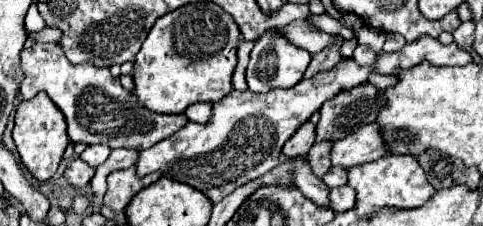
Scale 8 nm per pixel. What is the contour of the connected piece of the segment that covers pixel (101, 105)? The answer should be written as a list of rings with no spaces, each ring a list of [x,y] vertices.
[[[33,44],[21,52],[21,96],[33,98],[37,90],[49,94],[57,108],[65,114],[67,134],[71,142],[107,144],[109,148],[151,148],[159,140],[175,134],[189,120],[185,114],[155,114],[137,104],[133,92],[127,92],[119,78],[113,78],[109,68],[95,68],[93,64],[69,64],[59,44]]]

